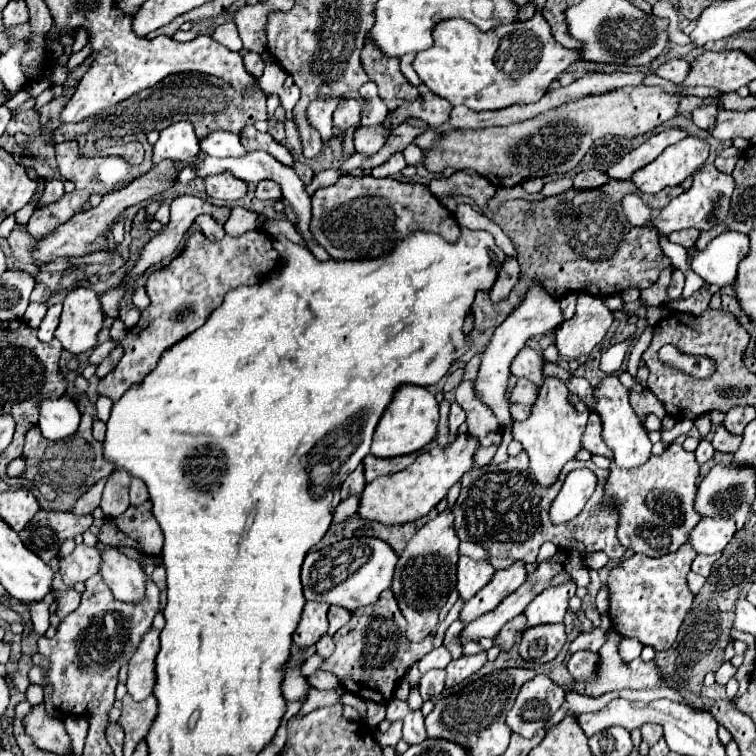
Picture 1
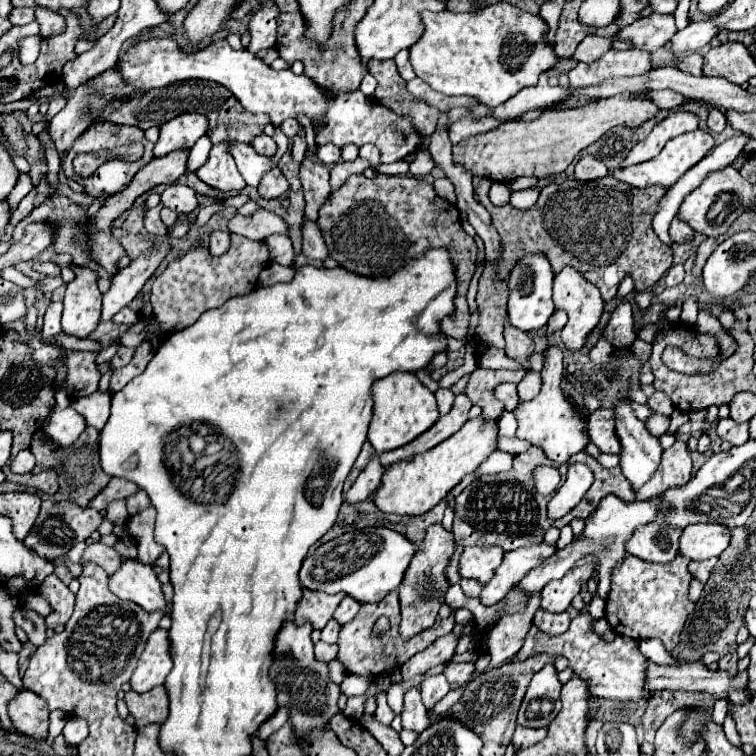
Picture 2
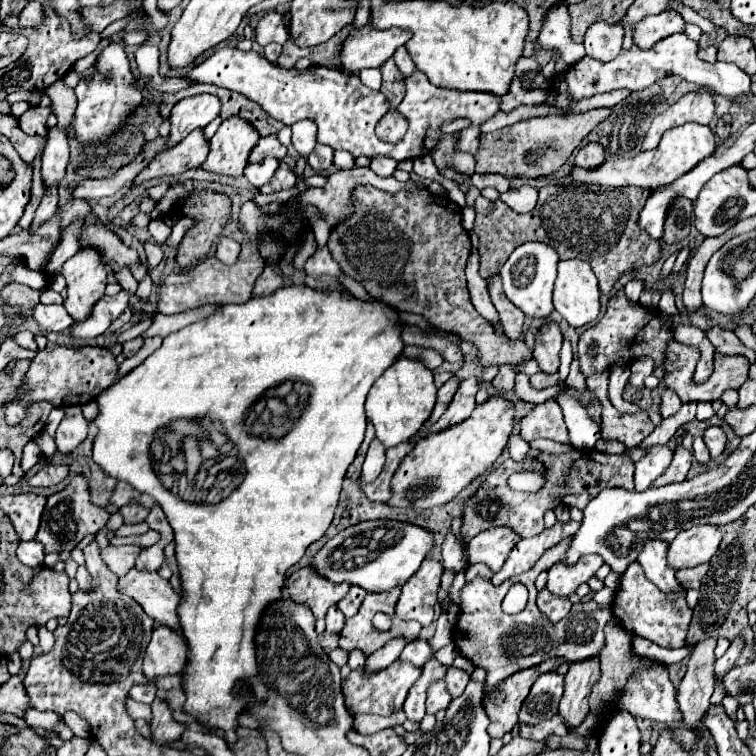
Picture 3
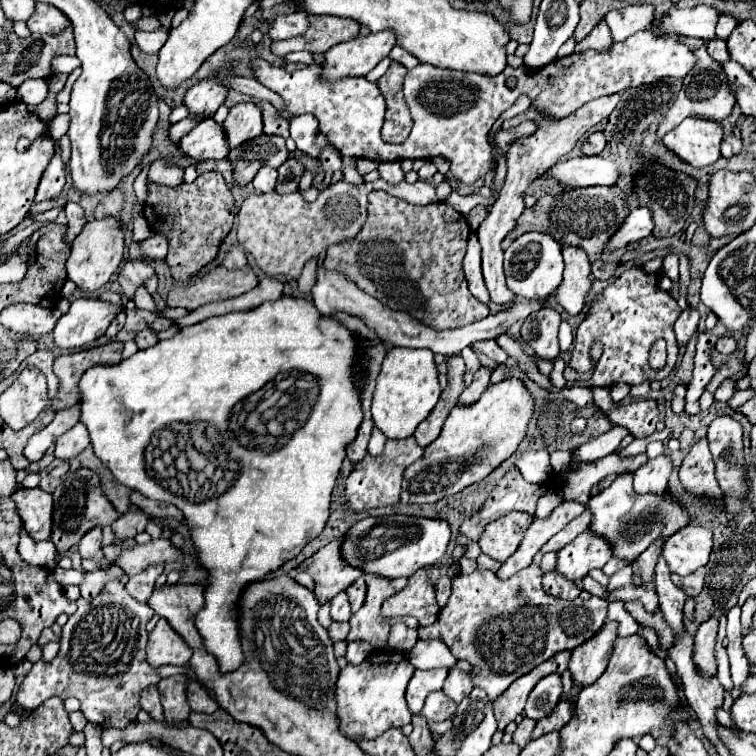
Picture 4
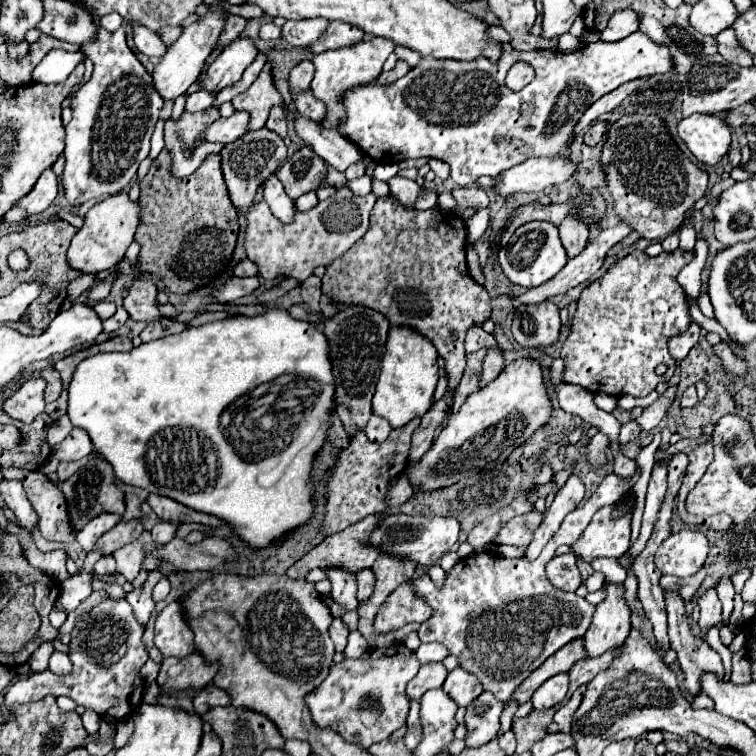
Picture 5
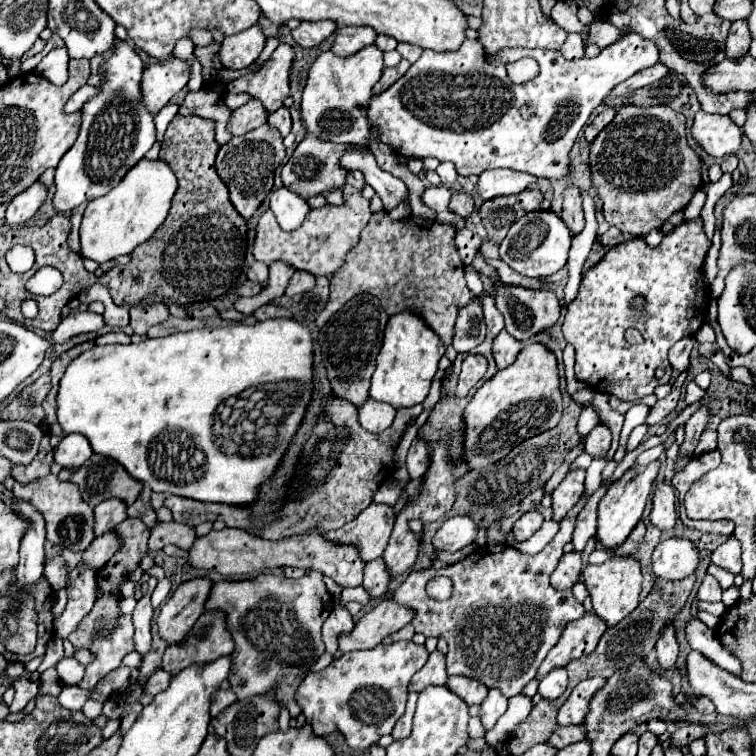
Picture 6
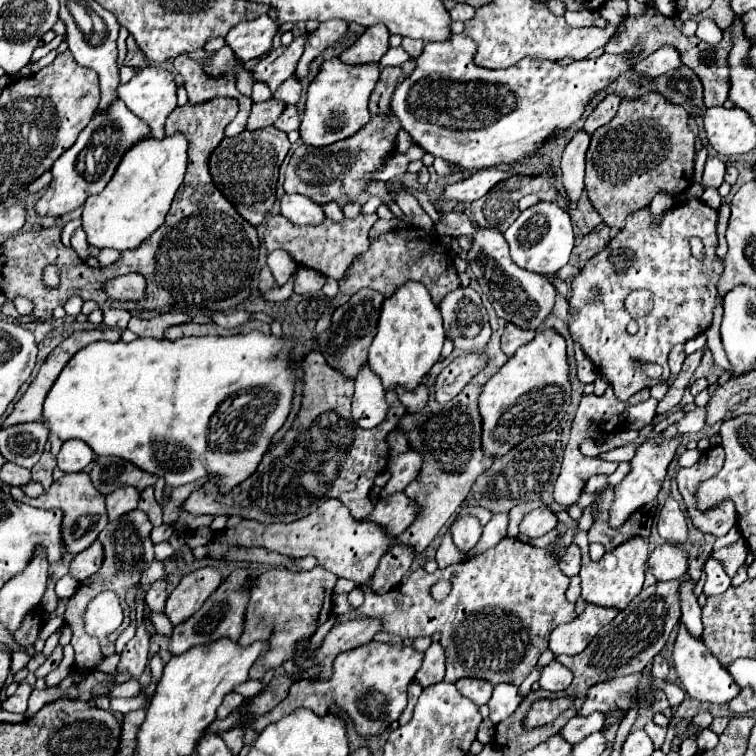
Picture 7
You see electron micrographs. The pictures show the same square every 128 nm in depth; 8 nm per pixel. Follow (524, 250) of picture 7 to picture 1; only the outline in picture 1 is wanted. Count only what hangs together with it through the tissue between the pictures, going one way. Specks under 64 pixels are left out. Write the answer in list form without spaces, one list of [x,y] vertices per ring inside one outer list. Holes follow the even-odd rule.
[[[536,284],[536,288],[528,290],[528,296],[524,298],[524,304],[520,304],[520,308],[516,308],[516,312],[512,312],[496,330],[494,336],[490,340],[490,344],[486,346],[486,350],[480,356],[480,370],[476,380],[472,382],[472,388],[476,392],[476,396],[488,406],[492,408],[492,412],[496,414],[496,418],[500,420],[500,426],[506,428],[510,424],[510,410],[508,410],[508,400],[506,400],[506,390],[508,390],[508,380],[510,380],[510,364],[516,358],[516,354],[524,348],[524,344],[530,338],[542,336],[546,332],[554,332],[554,328],[558,328],[558,324],[564,320],[562,308],[556,300],[552,300],[552,296],[548,296],[546,292],[540,292],[540,284]]]

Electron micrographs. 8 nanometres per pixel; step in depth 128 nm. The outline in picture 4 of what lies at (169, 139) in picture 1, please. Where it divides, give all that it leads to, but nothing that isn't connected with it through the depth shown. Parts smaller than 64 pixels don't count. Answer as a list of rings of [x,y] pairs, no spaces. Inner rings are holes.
[[[208,76],[186,90],[182,104],[188,108],[192,118],[198,118],[198,120],[212,118],[216,110],[222,106],[226,92],[228,92],[228,86],[222,86],[220,82],[214,80],[214,76]]]

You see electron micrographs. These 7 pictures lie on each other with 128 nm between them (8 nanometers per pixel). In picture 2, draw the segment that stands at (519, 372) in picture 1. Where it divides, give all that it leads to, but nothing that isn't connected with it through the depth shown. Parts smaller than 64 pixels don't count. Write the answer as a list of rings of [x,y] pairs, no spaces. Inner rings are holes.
[[[508,324],[504,330],[504,338],[506,338],[506,348],[504,348],[506,356],[518,362],[524,370],[530,370],[530,356],[534,352],[532,338],[526,332],[516,332],[516,328],[508,328]]]

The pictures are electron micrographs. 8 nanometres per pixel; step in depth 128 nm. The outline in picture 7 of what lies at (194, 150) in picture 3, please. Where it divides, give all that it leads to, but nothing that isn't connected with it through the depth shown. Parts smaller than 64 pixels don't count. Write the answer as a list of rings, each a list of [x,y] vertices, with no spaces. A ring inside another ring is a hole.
[[[266,100],[266,102],[256,102],[252,104],[252,112],[248,116],[248,122],[246,122],[246,130],[254,132],[258,128],[266,128],[266,126],[272,126],[276,122],[276,118],[280,116],[280,112],[284,110],[284,102],[280,100]]]

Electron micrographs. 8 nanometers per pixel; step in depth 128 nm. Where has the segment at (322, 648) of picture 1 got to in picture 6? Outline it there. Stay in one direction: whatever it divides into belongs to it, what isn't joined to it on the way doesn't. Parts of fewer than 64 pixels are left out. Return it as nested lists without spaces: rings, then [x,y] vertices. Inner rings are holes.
[[[224,528],[220,532],[210,532],[198,538],[188,550],[188,564],[194,568],[214,570],[222,576],[230,574],[248,574],[256,570],[272,570],[280,566],[296,566],[304,570],[318,570],[324,576],[332,578],[340,588],[356,588],[362,584],[364,576],[364,562],[356,554],[356,548],[328,544],[322,534],[308,532],[308,536],[292,536],[282,542],[270,542],[264,538],[250,536],[246,530],[240,528]]]

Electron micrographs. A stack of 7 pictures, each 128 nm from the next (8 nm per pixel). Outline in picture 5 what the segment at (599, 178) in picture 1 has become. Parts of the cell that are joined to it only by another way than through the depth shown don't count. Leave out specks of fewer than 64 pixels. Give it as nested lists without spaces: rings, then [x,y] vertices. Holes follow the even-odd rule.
[[[596,122],[594,126],[590,126],[584,134],[584,144],[588,146],[596,146],[602,140],[602,134],[606,130],[606,122]]]

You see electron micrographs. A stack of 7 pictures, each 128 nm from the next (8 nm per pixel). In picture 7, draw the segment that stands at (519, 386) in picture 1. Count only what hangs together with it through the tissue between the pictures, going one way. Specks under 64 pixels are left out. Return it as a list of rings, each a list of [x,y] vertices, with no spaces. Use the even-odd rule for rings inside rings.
[[[690,200],[690,202],[674,206],[672,210],[668,210],[664,214],[664,218],[660,220],[658,226],[652,226],[650,208],[642,208],[640,212],[634,212],[632,216],[628,216],[626,228],[622,232],[618,232],[600,254],[590,258],[586,262],[586,266],[580,270],[580,274],[572,280],[572,296],[568,298],[570,310],[574,312],[568,316],[570,336],[574,338],[574,342],[578,342],[582,346],[586,358],[594,364],[594,368],[608,380],[608,384],[612,386],[618,400],[628,400],[642,388],[652,388],[654,384],[658,384],[658,380],[652,380],[650,376],[646,376],[646,372],[642,368],[636,368],[634,362],[660,364],[664,368],[664,374],[660,380],[666,382],[670,376],[666,360],[668,360],[668,352],[672,350],[672,346],[696,338],[710,326],[714,306],[722,304],[722,296],[718,296],[718,292],[716,292],[716,284],[718,284],[720,272],[724,268],[722,260],[716,256],[716,246],[718,246],[716,222],[718,222],[718,212],[700,200]],[[694,236],[704,242],[702,260],[696,260],[690,252],[690,238],[694,238]],[[638,288],[646,288],[652,292],[654,310],[648,316],[636,320],[640,330],[636,336],[630,336],[626,332],[630,314],[624,308],[624,300],[632,290],[638,290]]]

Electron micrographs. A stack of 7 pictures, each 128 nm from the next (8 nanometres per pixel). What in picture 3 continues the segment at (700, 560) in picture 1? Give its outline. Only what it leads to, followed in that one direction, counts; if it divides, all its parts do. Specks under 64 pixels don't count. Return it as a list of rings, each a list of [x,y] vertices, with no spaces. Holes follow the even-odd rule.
[[[700,564],[696,568],[682,568],[676,572],[676,580],[680,586],[684,586],[686,590],[690,588],[700,588],[700,582],[702,582],[702,576],[708,572],[710,564]]]

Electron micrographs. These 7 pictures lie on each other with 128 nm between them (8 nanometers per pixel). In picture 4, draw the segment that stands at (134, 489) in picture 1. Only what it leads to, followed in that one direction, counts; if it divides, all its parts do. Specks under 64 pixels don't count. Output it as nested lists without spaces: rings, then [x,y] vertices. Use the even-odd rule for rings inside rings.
[[[128,510],[126,514],[122,514],[114,524],[112,524],[112,530],[118,538],[134,538],[136,534],[144,532],[146,524],[148,524],[150,516],[142,510]]]

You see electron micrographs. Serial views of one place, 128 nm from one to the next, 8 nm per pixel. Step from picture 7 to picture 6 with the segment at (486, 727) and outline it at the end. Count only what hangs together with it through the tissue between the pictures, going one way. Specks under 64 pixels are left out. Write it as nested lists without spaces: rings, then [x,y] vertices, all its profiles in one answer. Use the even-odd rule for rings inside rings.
[[[471,717],[468,724],[468,734],[471,739],[483,738],[486,734],[479,717]]]

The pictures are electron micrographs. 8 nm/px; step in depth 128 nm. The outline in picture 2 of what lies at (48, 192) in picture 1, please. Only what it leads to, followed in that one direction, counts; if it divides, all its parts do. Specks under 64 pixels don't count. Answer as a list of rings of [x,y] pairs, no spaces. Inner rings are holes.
[[[54,192],[52,196],[48,196],[38,208],[32,210],[30,216],[26,216],[22,222],[18,222],[18,226],[14,228],[14,236],[12,240],[20,240],[20,236],[24,234],[24,228],[32,222],[32,220],[56,220],[56,224],[60,224],[60,232],[56,232],[56,240],[54,240],[54,248],[56,252],[68,252],[74,258],[74,264],[90,264],[88,256],[84,256],[84,252],[80,252],[80,246],[76,244],[76,248],[72,248],[72,244],[68,244],[68,236],[72,236],[72,224],[76,224],[76,236],[80,236],[80,224],[84,224],[84,220],[88,220],[86,212],[74,204],[68,196],[62,196],[60,192]]]

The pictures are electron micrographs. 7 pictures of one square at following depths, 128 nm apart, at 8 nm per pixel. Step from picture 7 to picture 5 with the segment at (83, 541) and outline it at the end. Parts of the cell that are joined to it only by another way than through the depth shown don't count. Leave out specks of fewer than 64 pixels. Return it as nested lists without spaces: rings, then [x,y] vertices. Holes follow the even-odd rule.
[[[14,468],[14,478],[24,484],[28,500],[38,514],[38,530],[46,540],[74,542],[72,526],[68,524],[68,512],[64,508],[64,494],[54,482],[50,482],[40,470],[28,472]]]

